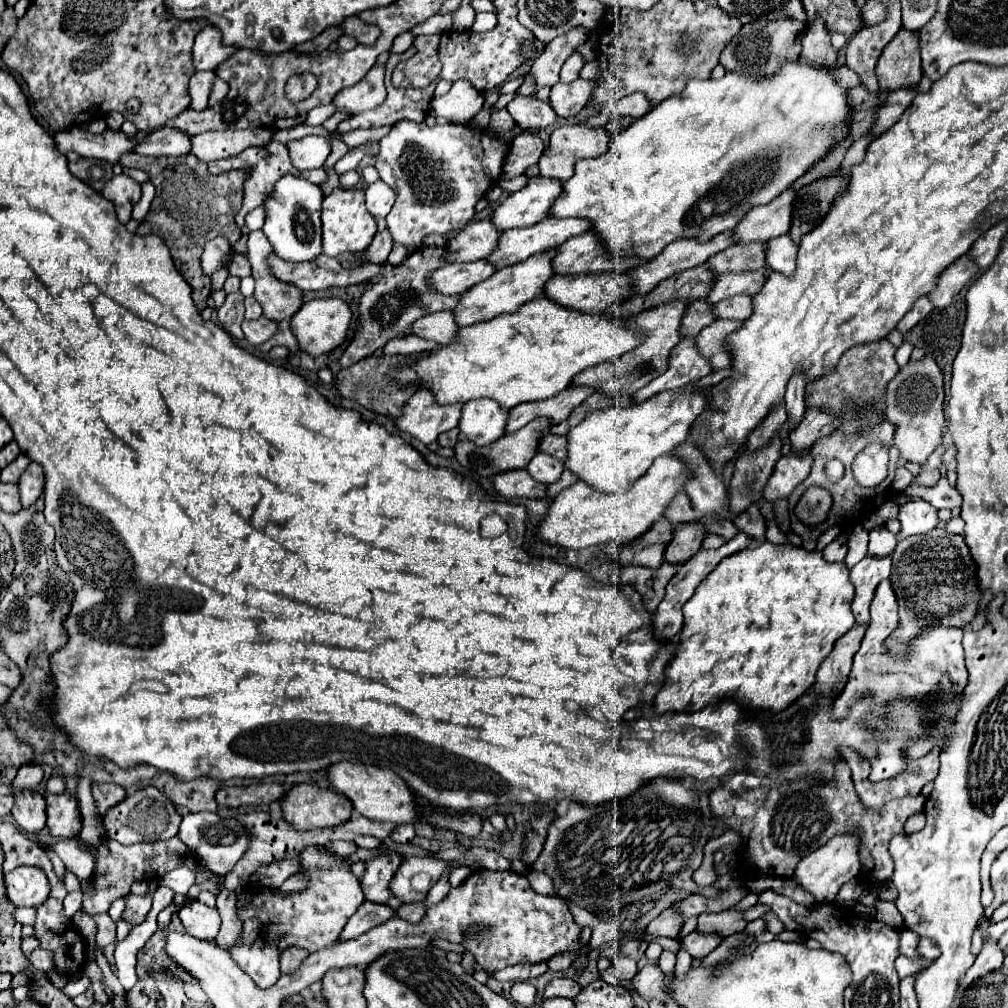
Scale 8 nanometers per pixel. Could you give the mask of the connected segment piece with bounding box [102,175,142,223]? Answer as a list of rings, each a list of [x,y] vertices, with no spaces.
[[[116,175],[106,183],[106,187],[102,189],[102,195],[116,205],[118,219],[122,223],[128,223],[132,209],[138,203],[142,191],[140,191],[140,183],[136,183],[132,177]]]

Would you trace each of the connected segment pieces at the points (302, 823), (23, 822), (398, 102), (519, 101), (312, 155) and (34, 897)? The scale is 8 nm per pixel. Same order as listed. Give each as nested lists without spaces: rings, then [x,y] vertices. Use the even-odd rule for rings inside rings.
[[[312,783],[294,785],[282,799],[282,819],[294,829],[316,829],[342,825],[352,811],[350,801],[332,789],[320,789]]]
[[[18,793],[12,815],[16,819],[16,825],[24,833],[34,837],[46,825],[46,811],[44,809],[46,809],[46,803],[40,793]]]
[[[410,47],[404,53],[392,53],[388,63],[386,63],[386,85],[388,85],[388,97],[386,101],[374,109],[374,111],[366,111],[366,113],[358,113],[348,117],[346,121],[342,121],[338,125],[338,133],[346,133],[352,129],[366,129],[366,127],[382,127],[382,125],[394,125],[400,119],[410,119],[416,123],[422,123],[430,101],[434,97],[434,87],[436,81],[426,89],[426,93],[422,89],[396,89],[390,83],[390,73],[394,69],[394,65],[402,59],[408,59],[410,55],[414,55],[414,47]]]
[[[518,95],[508,103],[506,109],[514,117],[522,133],[538,133],[556,121],[556,113],[554,109],[550,109],[550,103],[544,103],[536,97]]]
[[[318,135],[290,141],[286,147],[290,149],[292,163],[298,169],[320,169],[320,167],[324,167],[326,157],[330,155],[328,141]]]
[[[18,867],[4,875],[8,899],[16,907],[38,907],[50,895],[50,881],[42,869]]]

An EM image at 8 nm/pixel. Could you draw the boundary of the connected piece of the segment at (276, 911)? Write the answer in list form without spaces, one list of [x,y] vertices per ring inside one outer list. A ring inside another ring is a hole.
[[[316,845],[302,849],[298,855],[300,873],[308,879],[308,887],[294,893],[284,893],[280,889],[262,887],[256,895],[264,897],[260,903],[242,903],[244,891],[238,893],[238,919],[242,921],[242,931],[238,943],[230,947],[230,957],[244,969],[258,987],[270,987],[278,981],[280,969],[278,959],[282,951],[290,947],[302,947],[314,953],[322,947],[330,947],[340,941],[340,933],[346,921],[356,913],[360,903],[364,903],[364,893],[360,889],[360,879],[350,871],[350,861],[330,853],[326,847]]]

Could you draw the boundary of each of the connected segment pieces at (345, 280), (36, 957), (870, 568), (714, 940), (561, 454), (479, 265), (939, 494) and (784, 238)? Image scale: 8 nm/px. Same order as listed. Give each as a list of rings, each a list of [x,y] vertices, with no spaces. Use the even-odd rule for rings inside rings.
[[[320,253],[314,261],[304,261],[304,263],[298,263],[298,265],[292,265],[290,261],[282,261],[276,255],[270,255],[268,261],[270,261],[270,267],[272,267],[272,273],[278,279],[292,283],[292,285],[296,285],[304,291],[318,291],[318,289],[328,289],[328,287],[346,287],[346,285],[362,283],[362,281],[376,277],[386,267],[386,263],[382,263],[382,265],[354,265],[354,269],[346,269],[342,263],[354,261],[354,257],[362,257],[362,253],[344,253],[342,257],[326,257],[324,253]]]
[[[37,948],[29,957],[32,966],[40,971],[40,966],[43,966],[44,971],[54,970],[55,964],[53,961],[53,953],[48,950]]]
[[[866,555],[860,563],[850,569],[850,579],[854,583],[856,595],[852,601],[852,611],[858,623],[868,623],[868,607],[874,597],[874,589],[880,581],[890,577],[892,557],[870,557]]]
[[[692,931],[690,935],[686,935],[682,939],[682,947],[696,959],[700,961],[702,957],[706,957],[706,953],[710,953],[716,945],[718,945],[720,937],[718,935],[702,935],[702,933],[696,933]]]
[[[552,435],[540,439],[540,451],[554,455],[560,461],[566,461],[566,435]]]
[[[478,259],[478,261],[458,263],[458,265],[444,265],[436,269],[428,281],[438,293],[454,295],[454,293],[466,293],[476,283],[492,277],[494,273],[496,267],[488,259]]]
[[[942,475],[940,481],[934,485],[934,487],[922,487],[918,483],[912,483],[906,491],[904,491],[906,497],[920,497],[928,503],[932,503],[936,509],[954,509],[954,507],[960,507],[962,499],[960,499],[960,493],[956,491],[956,487],[952,487],[948,483],[948,479]]]
[[[780,235],[766,243],[766,265],[772,271],[792,277],[796,271],[796,257],[798,257],[798,247],[790,239],[790,235]]]

